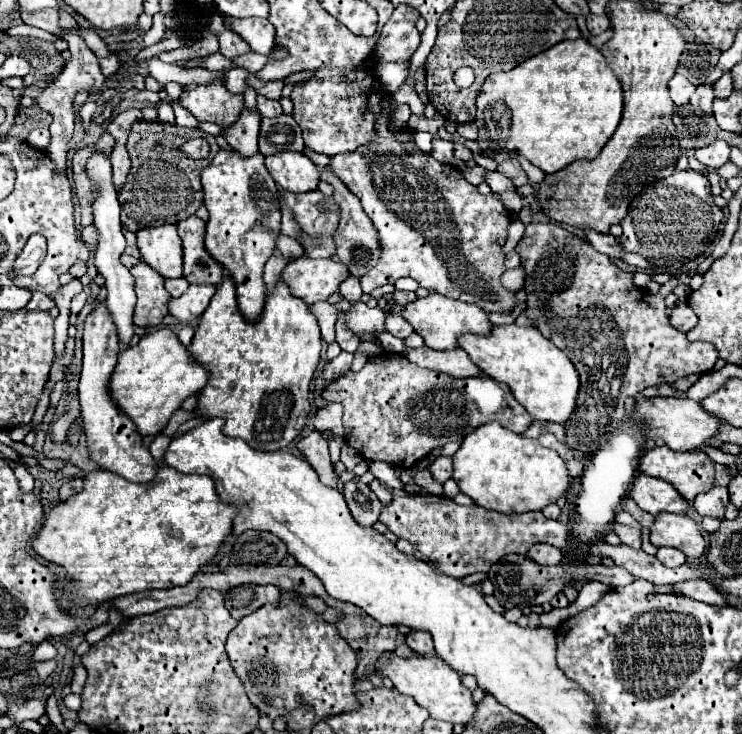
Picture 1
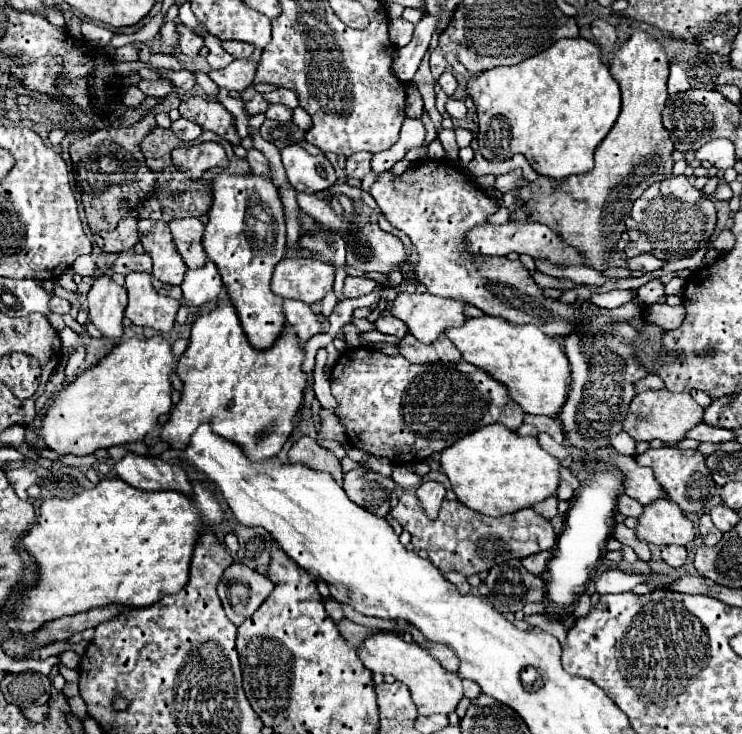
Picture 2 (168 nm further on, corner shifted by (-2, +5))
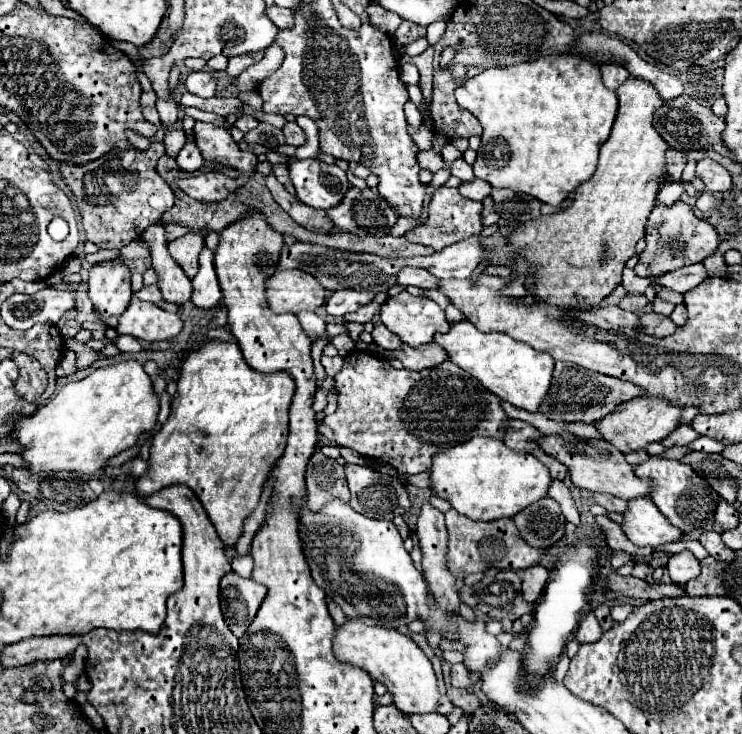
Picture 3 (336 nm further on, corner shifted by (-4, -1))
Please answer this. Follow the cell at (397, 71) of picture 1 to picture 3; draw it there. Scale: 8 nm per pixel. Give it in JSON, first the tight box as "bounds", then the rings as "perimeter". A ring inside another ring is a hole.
{"bounds":[401,63,419,85],"perimeter":[[[401,63],[401,81],[405,85],[417,85],[419,83],[419,71],[413,63]]]}

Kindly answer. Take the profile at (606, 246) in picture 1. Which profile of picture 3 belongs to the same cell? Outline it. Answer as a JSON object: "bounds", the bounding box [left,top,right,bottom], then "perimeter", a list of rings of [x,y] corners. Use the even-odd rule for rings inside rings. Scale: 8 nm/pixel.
{"bounds":[651,263,707,293],"perimeter":[[[695,263],[695,265],[687,265],[687,267],[681,267],[681,269],[651,277],[651,281],[655,281],[661,287],[673,289],[677,293],[687,293],[693,287],[697,287],[697,283],[701,283],[705,277],[707,277],[705,267],[701,263]]]}

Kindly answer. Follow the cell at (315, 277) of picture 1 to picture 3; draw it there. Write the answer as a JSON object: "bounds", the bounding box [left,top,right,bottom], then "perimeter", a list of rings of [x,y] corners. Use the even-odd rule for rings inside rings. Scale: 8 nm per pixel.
{"bounds":[267,269,325,313],"perimeter":[[[279,269],[267,285],[267,303],[275,313],[319,311],[325,299],[317,277],[301,269]]]}

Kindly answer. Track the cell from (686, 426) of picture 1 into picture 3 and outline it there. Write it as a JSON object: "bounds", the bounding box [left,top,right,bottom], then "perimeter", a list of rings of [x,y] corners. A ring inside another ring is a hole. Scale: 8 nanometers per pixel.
{"bounds":[595,395,683,453],"perimeter":[[[643,395],[629,403],[619,405],[613,413],[599,419],[599,423],[595,427],[601,431],[603,439],[609,441],[611,445],[615,445],[621,453],[631,453],[631,451],[645,449],[649,443],[663,441],[665,437],[669,437],[681,425],[681,411],[683,411],[683,407],[673,405],[667,399]]]}

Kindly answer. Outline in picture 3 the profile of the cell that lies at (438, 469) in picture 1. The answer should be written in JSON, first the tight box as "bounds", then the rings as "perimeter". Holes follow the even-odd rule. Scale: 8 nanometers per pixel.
{"bounds":[417,501,459,611],"perimeter":[[[429,501],[421,505],[417,519],[417,537],[423,551],[423,575],[427,577],[431,593],[441,603],[441,607],[445,607],[445,611],[457,611],[459,595],[455,589],[455,577],[445,567],[445,519],[443,513]]]}

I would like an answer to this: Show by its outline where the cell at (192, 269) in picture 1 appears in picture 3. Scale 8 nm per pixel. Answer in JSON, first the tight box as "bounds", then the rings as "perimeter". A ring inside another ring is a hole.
{"bounds":[169,233,205,279],"perimeter":[[[187,233],[169,243],[171,257],[181,265],[181,269],[189,279],[193,279],[199,269],[199,253],[203,247],[205,247],[205,241],[199,233]]]}

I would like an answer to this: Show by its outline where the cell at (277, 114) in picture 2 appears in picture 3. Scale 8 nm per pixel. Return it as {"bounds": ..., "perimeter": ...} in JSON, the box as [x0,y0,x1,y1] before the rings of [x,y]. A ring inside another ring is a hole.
{"bounds":[283,121,305,145],"perimeter":[[[287,121],[285,127],[283,127],[283,133],[285,133],[285,139],[289,145],[303,145],[305,143],[305,133],[301,131],[301,127],[295,123],[295,121]]]}

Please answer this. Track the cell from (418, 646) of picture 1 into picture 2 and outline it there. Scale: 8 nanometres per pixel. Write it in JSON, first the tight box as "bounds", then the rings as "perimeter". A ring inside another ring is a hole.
{"bounds":[427,643,459,673],"perimeter":[[[431,643],[431,647],[427,649],[431,657],[435,657],[447,671],[453,671],[457,673],[459,669],[459,657],[447,647],[447,645],[441,645],[441,643]]]}

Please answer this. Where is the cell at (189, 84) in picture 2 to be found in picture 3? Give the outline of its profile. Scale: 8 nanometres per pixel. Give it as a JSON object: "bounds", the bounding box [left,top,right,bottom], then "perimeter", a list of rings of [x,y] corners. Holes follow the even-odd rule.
{"bounds":[185,71,215,97],"perimeter":[[[205,71],[189,73],[189,77],[185,79],[185,87],[187,87],[187,91],[191,91],[199,97],[213,97],[215,95],[215,77],[211,77]]]}

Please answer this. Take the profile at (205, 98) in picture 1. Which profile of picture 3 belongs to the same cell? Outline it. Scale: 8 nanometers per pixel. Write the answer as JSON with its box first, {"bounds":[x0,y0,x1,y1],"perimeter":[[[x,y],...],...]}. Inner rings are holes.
{"bounds":[193,121,257,177],"perimeter":[[[197,121],[193,127],[193,137],[195,137],[197,147],[203,153],[203,159],[231,165],[243,177],[249,177],[253,173],[257,165],[257,157],[253,153],[241,151],[225,127]]]}

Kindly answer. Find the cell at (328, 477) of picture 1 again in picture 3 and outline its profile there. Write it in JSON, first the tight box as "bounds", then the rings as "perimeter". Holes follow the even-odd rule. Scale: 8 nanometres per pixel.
{"bounds":[305,449,349,511],"perimeter":[[[319,449],[311,455],[305,473],[305,487],[307,487],[307,505],[311,511],[325,505],[333,497],[341,497],[349,501],[349,487],[343,473],[343,467],[337,459],[325,457]]]}

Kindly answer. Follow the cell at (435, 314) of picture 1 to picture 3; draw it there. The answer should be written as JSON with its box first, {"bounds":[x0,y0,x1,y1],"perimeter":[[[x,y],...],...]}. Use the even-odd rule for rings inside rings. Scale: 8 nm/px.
{"bounds":[379,291,451,347],"perimeter":[[[405,291],[389,297],[379,315],[381,323],[411,347],[433,343],[433,335],[437,331],[447,333],[451,327],[451,323],[445,319],[445,311],[435,301],[415,297]]]}

